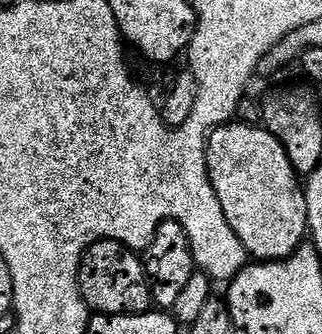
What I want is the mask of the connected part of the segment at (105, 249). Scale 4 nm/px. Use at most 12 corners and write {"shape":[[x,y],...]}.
{"shape":[[115,240],[82,256],[78,285],[91,313],[152,308],[143,257]]}

